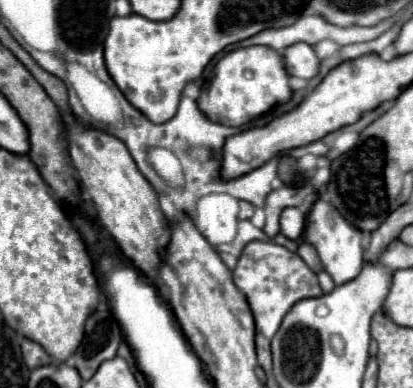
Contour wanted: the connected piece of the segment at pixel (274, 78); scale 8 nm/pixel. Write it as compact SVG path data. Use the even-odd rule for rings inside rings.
M248 46L236 48L218 60L196 102L208 120L224 126L244 126L266 114L272 106L284 104L290 96L288 72L284 72L284 60L280 60L280 54L268 46Z

